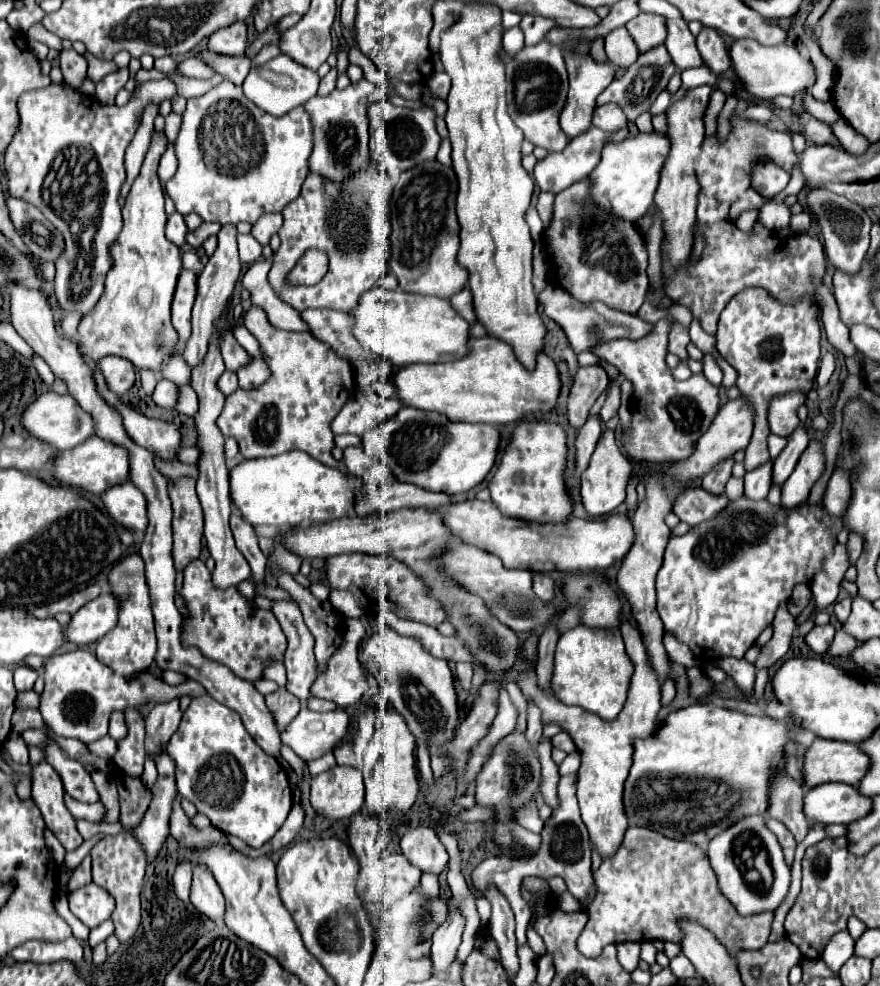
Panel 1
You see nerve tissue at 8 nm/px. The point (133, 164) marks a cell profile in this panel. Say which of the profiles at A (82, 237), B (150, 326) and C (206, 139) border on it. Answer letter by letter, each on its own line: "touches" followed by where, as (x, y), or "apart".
A: touches (129, 144)
B: touches (141, 165)
C: apart

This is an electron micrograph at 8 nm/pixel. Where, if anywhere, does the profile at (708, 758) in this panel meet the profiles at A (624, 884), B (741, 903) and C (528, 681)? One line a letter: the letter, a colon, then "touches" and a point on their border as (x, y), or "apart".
A: touches (669, 837)
B: touches (731, 825)
C: touches (630, 769)

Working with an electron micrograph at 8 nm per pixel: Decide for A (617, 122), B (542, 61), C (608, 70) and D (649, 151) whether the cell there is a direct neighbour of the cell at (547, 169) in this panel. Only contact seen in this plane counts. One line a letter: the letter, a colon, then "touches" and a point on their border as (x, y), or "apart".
A: touches (602, 130)
B: touches (562, 149)
C: touches (581, 133)
D: touches (597, 162)

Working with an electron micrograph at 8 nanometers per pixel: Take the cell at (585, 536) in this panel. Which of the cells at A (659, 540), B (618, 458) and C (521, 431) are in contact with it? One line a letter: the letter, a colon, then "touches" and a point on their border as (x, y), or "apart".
A: touches (634, 537)
B: touches (602, 517)
C: touches (528, 521)

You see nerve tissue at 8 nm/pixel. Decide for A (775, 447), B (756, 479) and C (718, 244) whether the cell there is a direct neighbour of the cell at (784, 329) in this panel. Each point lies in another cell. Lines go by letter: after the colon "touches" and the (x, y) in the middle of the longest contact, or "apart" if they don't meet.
A: touches (768, 447)
B: touches (759, 465)
C: touches (763, 289)

